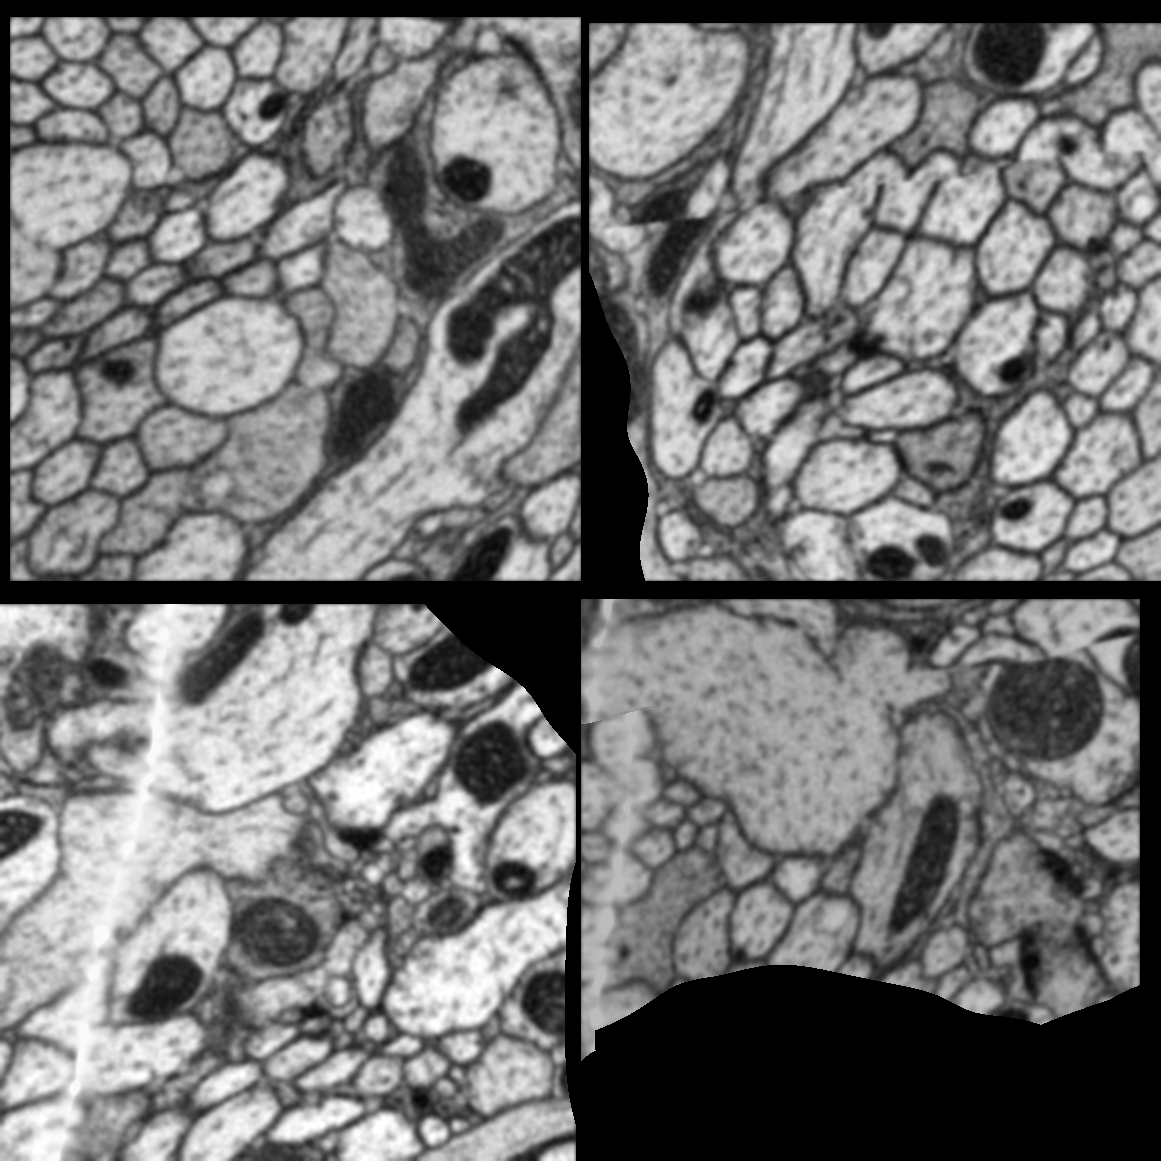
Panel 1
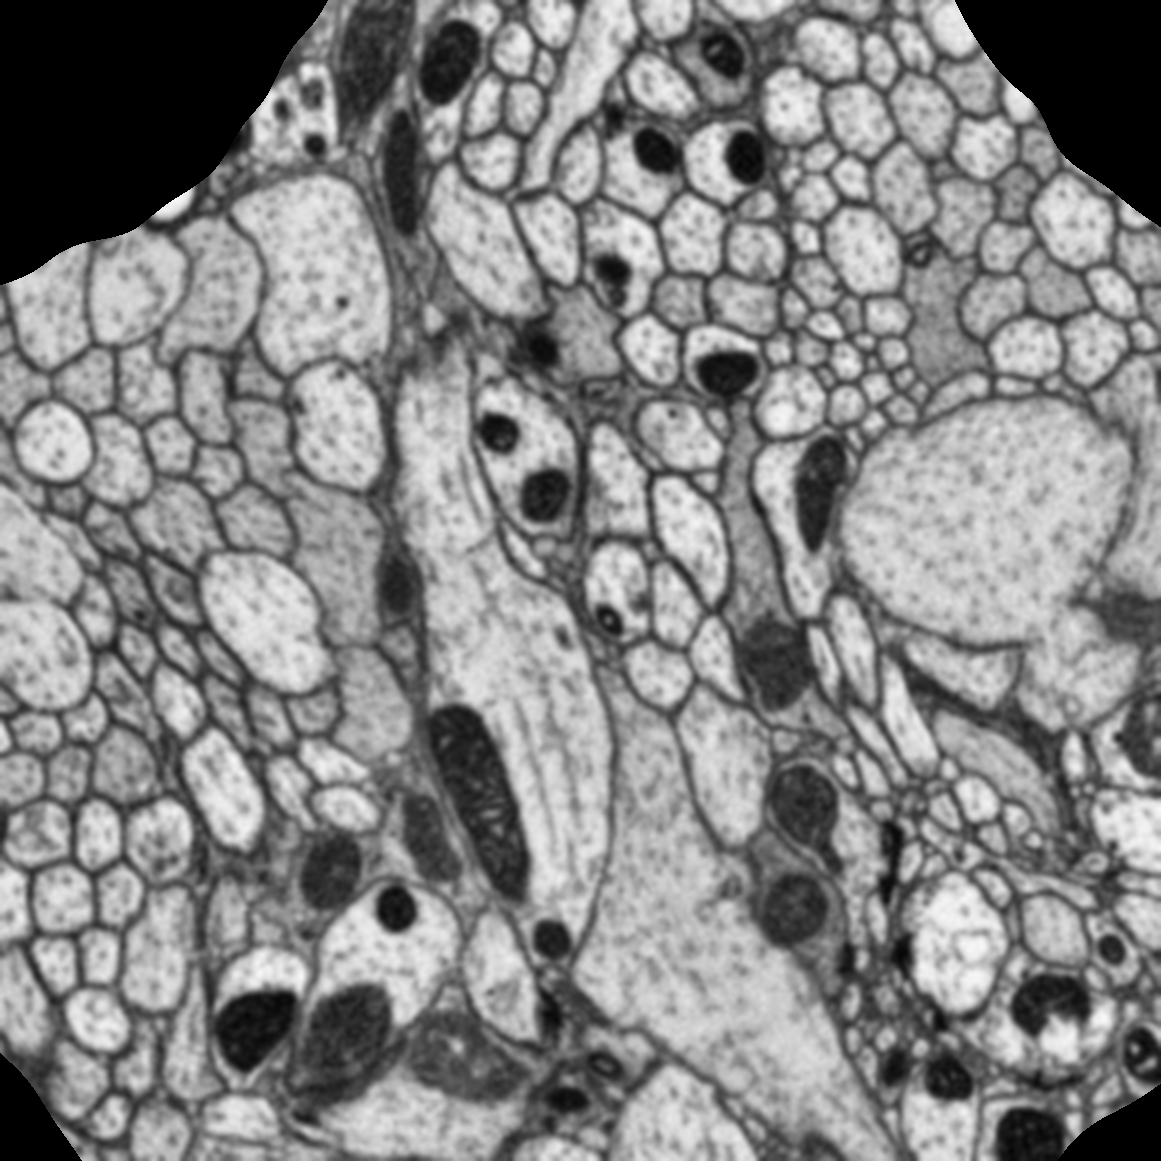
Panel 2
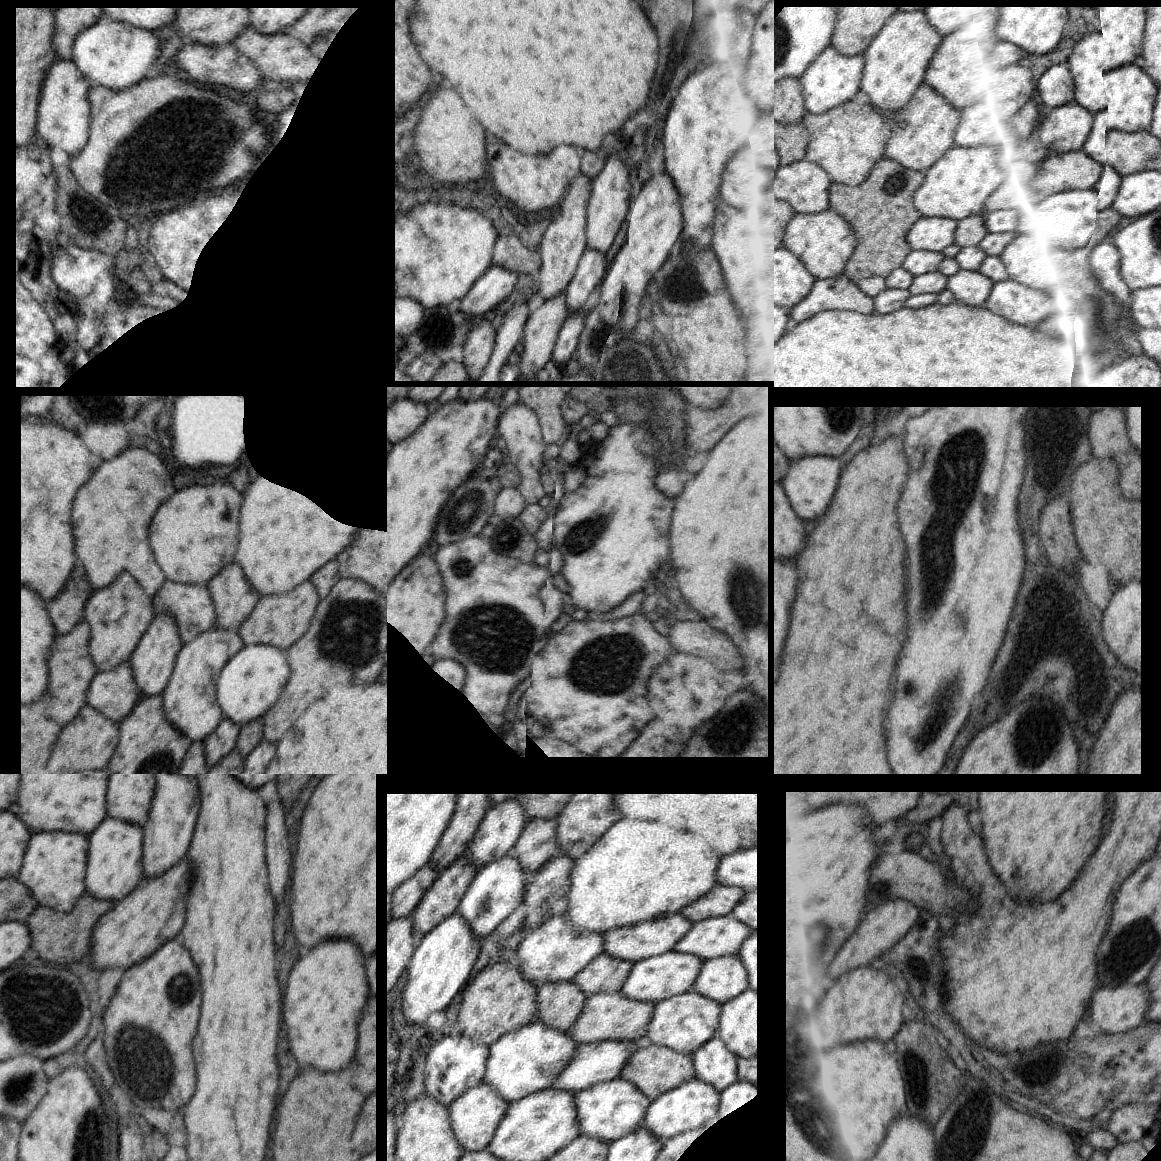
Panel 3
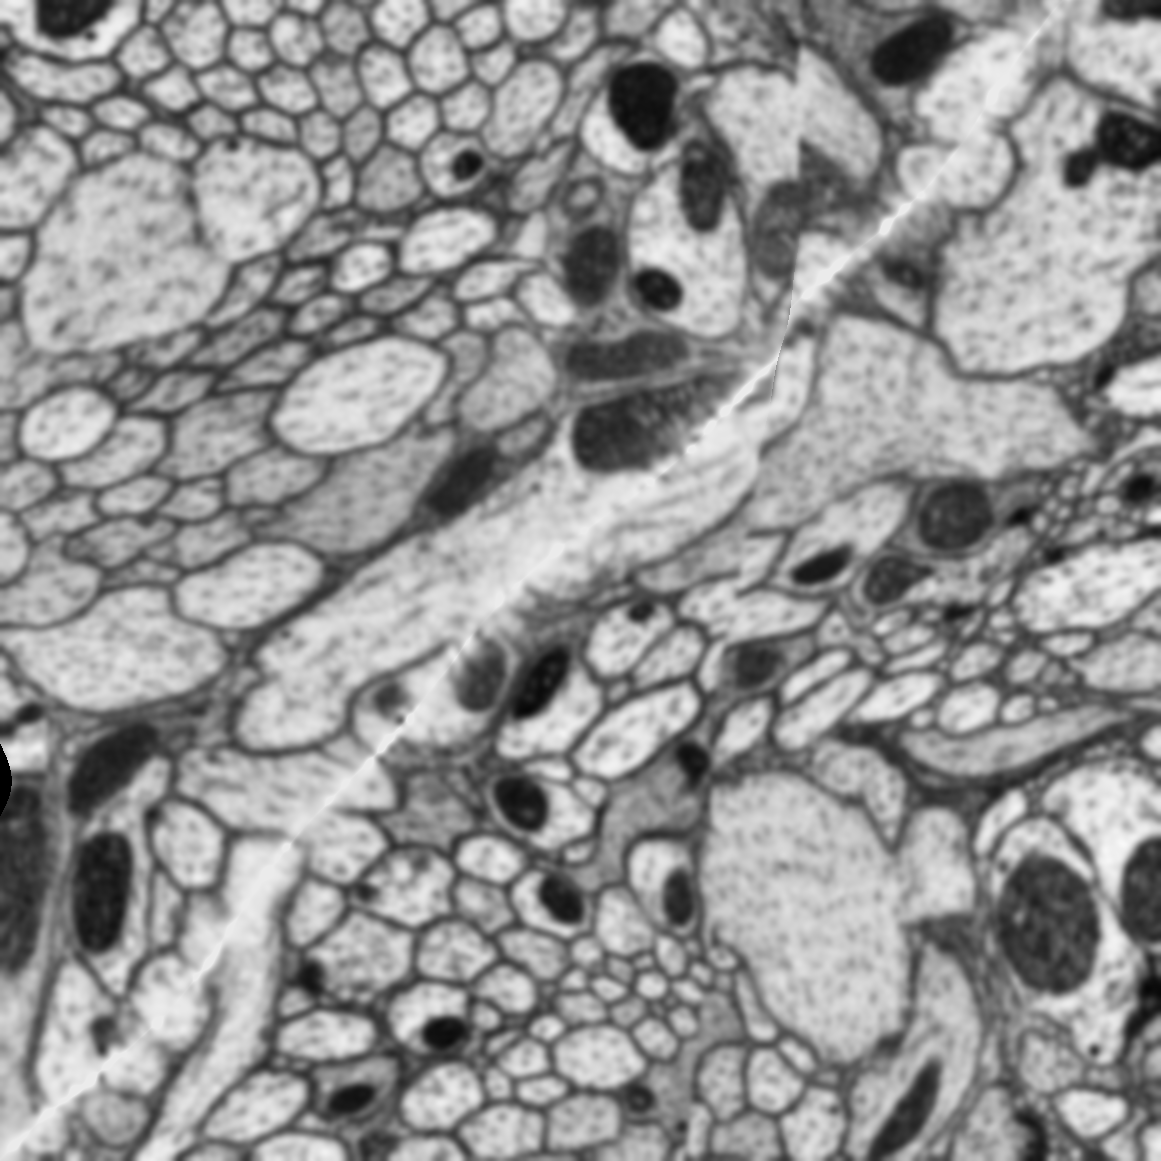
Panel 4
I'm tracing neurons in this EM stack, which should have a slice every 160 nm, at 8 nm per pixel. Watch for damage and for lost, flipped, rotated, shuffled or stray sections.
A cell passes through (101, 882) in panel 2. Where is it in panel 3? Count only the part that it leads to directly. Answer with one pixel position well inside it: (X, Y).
(475, 1113)

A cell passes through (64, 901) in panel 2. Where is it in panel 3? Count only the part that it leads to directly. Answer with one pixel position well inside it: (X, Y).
(535, 1128)

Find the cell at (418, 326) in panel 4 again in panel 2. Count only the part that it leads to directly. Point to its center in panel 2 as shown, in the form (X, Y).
(266, 707)

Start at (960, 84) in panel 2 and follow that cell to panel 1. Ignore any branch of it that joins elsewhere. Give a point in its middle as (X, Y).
(1150, 556)

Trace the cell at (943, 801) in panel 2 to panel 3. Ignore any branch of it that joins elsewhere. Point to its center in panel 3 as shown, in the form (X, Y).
(479, 346)

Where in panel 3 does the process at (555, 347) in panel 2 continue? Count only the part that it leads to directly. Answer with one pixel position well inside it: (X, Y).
(60, 936)

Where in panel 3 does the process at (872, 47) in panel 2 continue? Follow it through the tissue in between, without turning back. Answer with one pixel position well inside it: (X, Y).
(948, 11)

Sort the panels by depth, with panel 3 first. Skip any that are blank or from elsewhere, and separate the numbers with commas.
3, 1, 4, 2

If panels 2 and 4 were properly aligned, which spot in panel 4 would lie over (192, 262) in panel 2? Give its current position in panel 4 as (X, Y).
(9, 584)

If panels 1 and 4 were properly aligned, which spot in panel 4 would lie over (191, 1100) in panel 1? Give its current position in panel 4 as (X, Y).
(818, 662)

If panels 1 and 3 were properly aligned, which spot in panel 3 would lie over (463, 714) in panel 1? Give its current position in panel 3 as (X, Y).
(554, 630)

